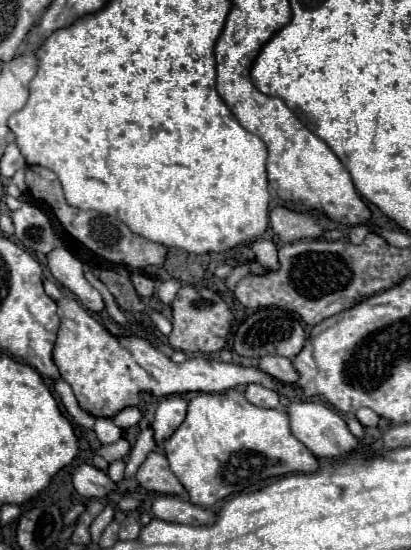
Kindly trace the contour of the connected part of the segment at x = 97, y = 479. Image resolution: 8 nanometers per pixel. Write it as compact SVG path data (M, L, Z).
M82 464L74 470L72 484L76 492L84 498L102 498L114 492L114 482L108 478L108 474L90 464Z

